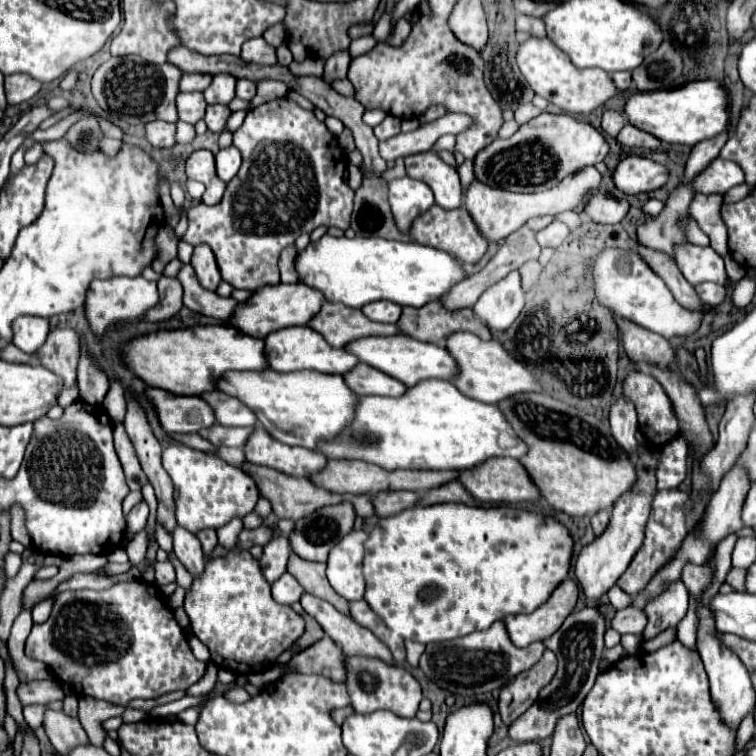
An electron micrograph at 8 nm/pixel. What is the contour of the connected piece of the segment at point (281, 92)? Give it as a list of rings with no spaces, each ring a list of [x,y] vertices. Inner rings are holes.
[[[260,81],[256,97],[250,101],[250,109],[262,105],[264,101],[270,101],[270,99],[276,99],[276,97],[284,97],[286,91],[288,91],[286,85],[282,85],[278,81]]]

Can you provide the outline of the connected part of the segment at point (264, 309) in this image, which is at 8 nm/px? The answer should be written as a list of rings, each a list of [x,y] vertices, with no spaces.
[[[304,283],[266,285],[266,287],[256,289],[248,301],[236,305],[228,325],[240,329],[242,333],[246,333],[250,337],[264,339],[272,331],[292,327],[292,325],[306,325],[310,321],[310,317],[314,317],[314,313],[318,313],[318,309],[322,307],[324,301],[326,299],[320,291],[316,291]]]

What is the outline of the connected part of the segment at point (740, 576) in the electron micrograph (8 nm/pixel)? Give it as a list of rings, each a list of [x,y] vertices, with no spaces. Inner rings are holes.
[[[732,567],[726,575],[726,581],[734,591],[746,591],[746,569],[738,569],[738,567]]]

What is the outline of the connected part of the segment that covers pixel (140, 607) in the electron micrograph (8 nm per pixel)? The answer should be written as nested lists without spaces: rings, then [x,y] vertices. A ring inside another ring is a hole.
[[[146,581],[118,583],[102,593],[88,589],[60,593],[50,619],[32,627],[26,639],[26,655],[46,663],[50,673],[64,683],[72,683],[78,695],[90,695],[114,705],[128,705],[132,699],[156,699],[170,691],[188,689],[204,677],[208,665],[192,655],[174,613],[166,609],[160,591]]]

